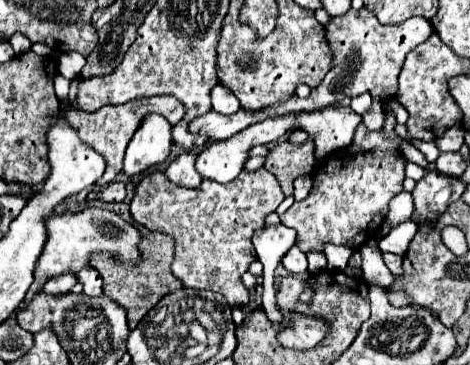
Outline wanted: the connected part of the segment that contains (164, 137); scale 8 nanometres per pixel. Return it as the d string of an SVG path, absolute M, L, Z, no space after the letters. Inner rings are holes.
M147 114L143 118L125 152L123 170L129 178L167 160L171 150L171 128L173 126L161 114Z

